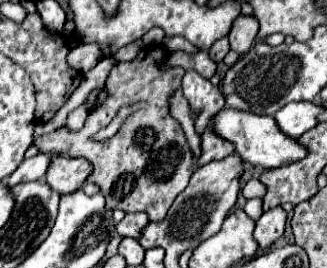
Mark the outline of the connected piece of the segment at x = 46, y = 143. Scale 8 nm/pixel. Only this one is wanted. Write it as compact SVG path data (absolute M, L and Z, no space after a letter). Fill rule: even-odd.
M144 46L130 62L116 62L106 80L106 100L96 106L80 130L60 128L34 140L40 150L54 150L66 156L86 158L94 170L86 182L98 184L108 202L108 210L146 212L152 222L160 222L174 198L186 188L192 176L192 152L184 138L182 126L170 116L170 96L180 88L184 68L166 64L168 52L164 46ZM144 102L144 108L132 112L120 130L108 142L96 142L94 134L108 126L120 106Z

